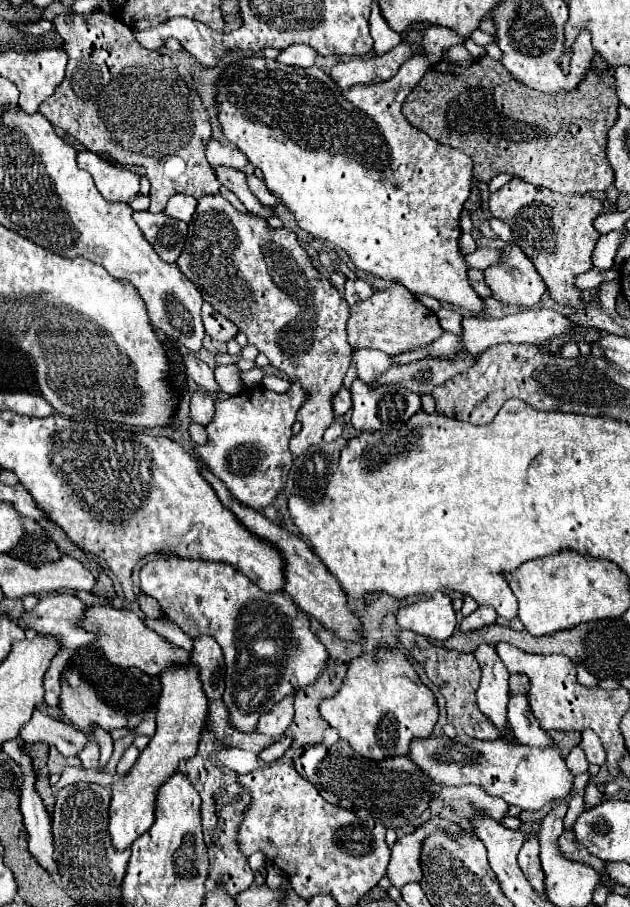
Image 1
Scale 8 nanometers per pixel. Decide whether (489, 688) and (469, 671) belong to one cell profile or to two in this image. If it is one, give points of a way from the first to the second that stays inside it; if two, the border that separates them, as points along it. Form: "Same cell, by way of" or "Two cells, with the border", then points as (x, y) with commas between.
Two cells, with the border (474, 652), (481, 669), (480, 684), (476, 691), (476, 705), (499, 731), (499, 738)

